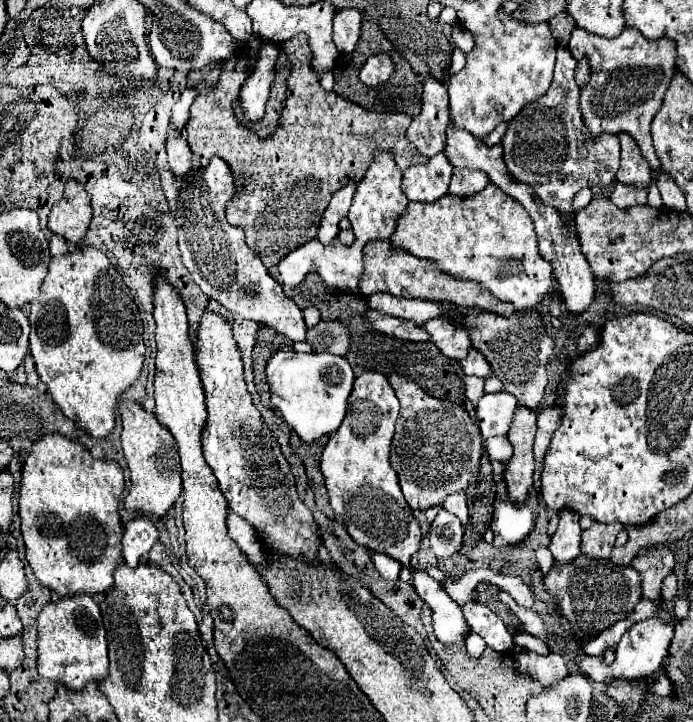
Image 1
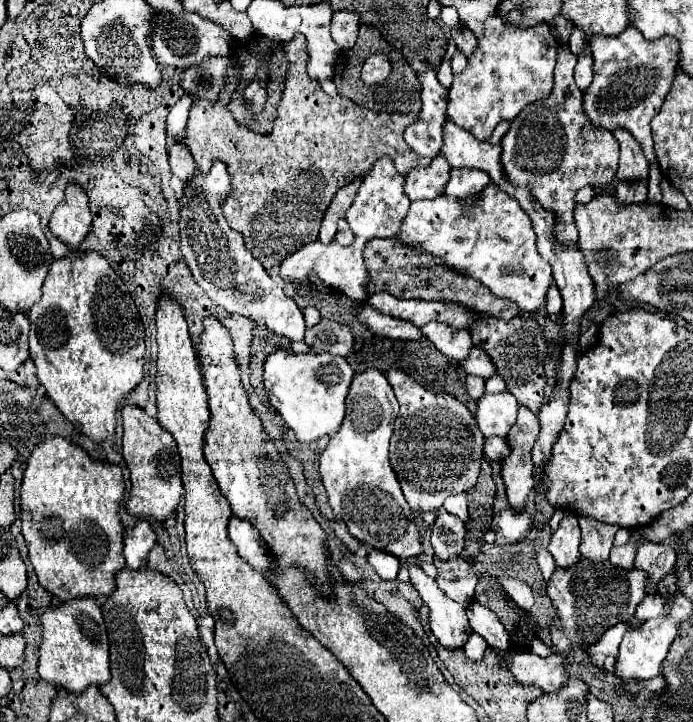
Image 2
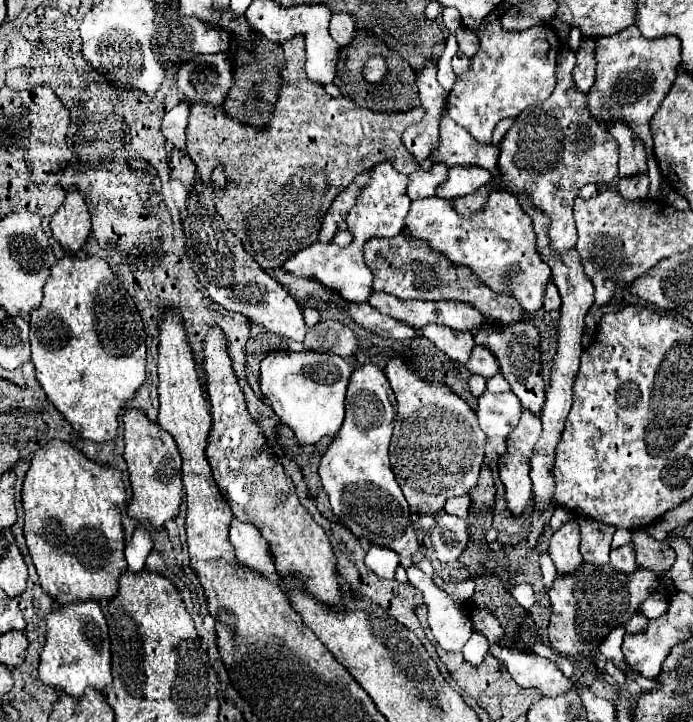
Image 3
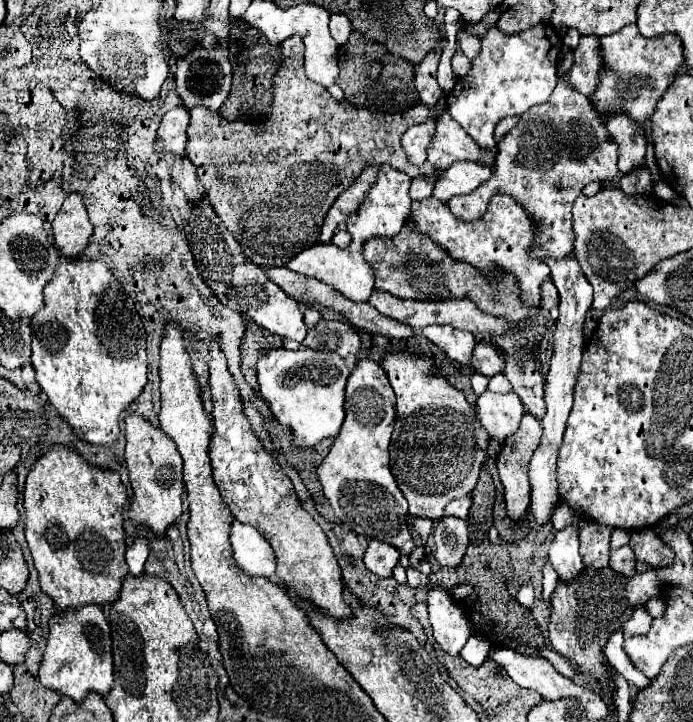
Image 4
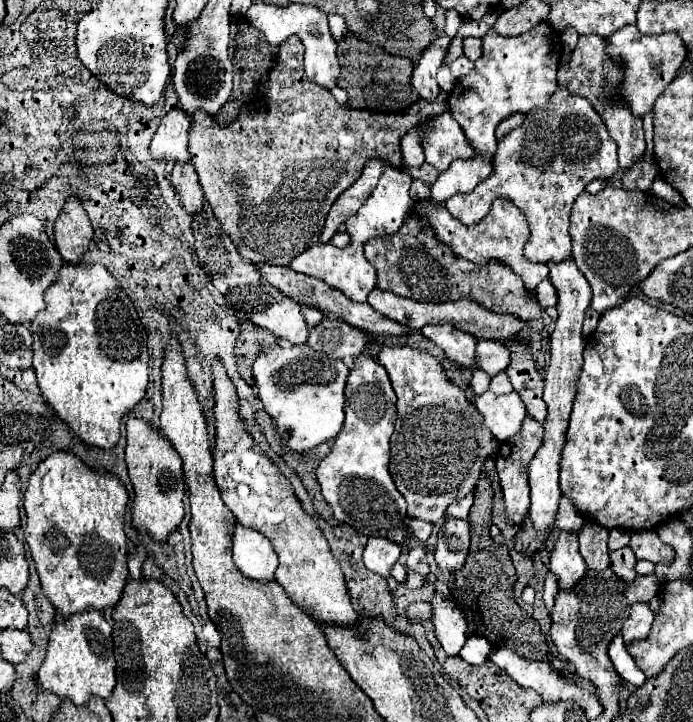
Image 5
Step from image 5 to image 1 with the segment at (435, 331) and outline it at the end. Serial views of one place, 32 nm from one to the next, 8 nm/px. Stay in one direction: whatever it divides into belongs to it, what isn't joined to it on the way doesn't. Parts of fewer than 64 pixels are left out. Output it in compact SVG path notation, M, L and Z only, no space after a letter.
M432 318L424 324L424 330L432 336L432 342L440 348L440 352L444 352L444 356L460 360L468 354L468 332L452 324L448 318Z

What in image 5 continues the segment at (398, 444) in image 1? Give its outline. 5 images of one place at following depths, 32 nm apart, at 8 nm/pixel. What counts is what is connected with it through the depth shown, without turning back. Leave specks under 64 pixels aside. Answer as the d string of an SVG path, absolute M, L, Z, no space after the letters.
M384 346L378 362L386 368L398 396L396 430L390 440L390 474L408 502L408 516L436 524L450 502L470 494L488 456L498 450L496 438L482 424L480 412L452 384L438 360L408 346Z

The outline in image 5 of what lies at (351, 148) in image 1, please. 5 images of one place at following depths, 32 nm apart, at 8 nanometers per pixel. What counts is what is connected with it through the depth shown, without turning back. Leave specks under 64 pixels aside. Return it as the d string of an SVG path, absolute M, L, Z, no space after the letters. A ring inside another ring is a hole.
M290 36L280 44L278 64L270 72L270 84L266 88L268 108L258 112L242 112L232 124L218 126L212 116L196 112L192 116L192 126L188 130L190 142L190 162L196 166L200 184L204 188L206 202L216 214L222 228L238 244L240 254L246 262L288 266L306 248L320 242L322 224L334 200L354 184L360 176L364 164L372 158L388 160L394 168L402 166L402 158L386 158L398 152L400 138L412 126L428 116L448 110L448 94L440 92L434 102L418 100L402 114L380 114L368 110L352 110L350 106L340 106L334 96L310 82L304 74L304 44L298 36ZM424 164L422 168L410 168L408 172L412 178L422 178L424 182L430 182L430 184L434 184L434 180L438 178L438 172L430 164Z

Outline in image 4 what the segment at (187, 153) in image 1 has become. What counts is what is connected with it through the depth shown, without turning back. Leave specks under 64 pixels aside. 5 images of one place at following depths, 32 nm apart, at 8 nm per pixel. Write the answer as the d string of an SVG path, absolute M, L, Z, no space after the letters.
M174 158L174 168L172 168L172 180L180 184L180 188L186 192L188 202L190 200L200 200L204 194L200 190L198 178L196 178L196 166L188 158Z

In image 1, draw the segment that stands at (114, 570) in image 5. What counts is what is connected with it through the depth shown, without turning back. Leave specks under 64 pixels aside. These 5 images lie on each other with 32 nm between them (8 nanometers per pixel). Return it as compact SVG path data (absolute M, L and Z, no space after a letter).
M46 434L34 442L22 466L18 514L22 520L22 536L26 544L26 560L36 578L52 588L60 598L74 592L100 594L108 592L114 584L114 568L124 562L122 558L122 522L118 514L120 494L124 490L124 474L116 460L94 458L90 450L60 434Z

